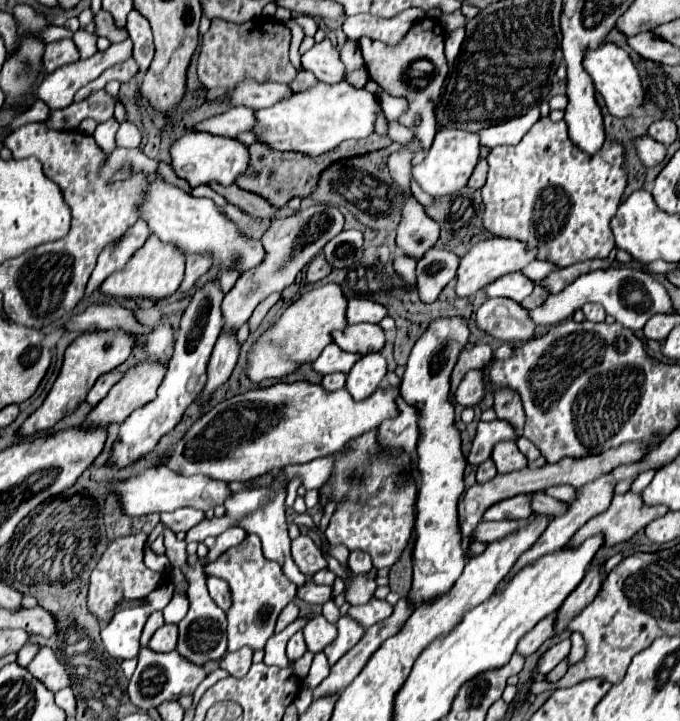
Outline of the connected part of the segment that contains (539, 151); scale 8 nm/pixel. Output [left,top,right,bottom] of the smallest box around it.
[482,118,626,268]

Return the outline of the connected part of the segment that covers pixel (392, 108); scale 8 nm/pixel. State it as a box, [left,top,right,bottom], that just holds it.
[365,79,408,121]

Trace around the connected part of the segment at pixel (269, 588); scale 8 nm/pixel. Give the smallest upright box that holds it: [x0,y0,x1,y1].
[204,534,298,652]

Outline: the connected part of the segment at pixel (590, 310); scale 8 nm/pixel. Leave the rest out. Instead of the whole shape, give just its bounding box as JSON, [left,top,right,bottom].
[582,304,606,322]

